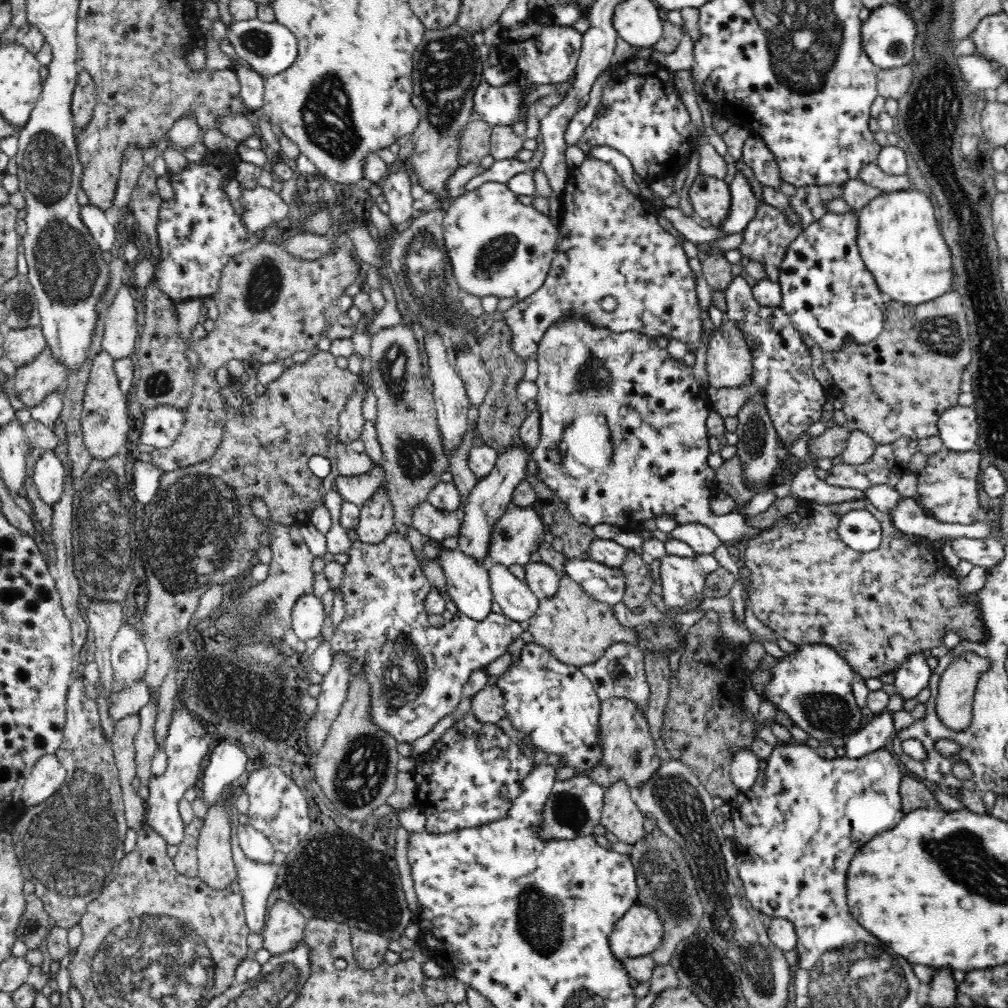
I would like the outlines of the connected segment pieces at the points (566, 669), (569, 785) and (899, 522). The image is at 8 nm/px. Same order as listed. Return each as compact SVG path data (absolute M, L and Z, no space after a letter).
M534 642L526 643L521 649L518 664L516 664L516 666L509 667L509 669L500 676L497 685L503 692L505 698L504 708L506 709L507 715L510 716L510 720L512 720L513 727L518 728L518 730L522 730L522 732L526 732L526 734L532 738L534 745L538 746L538 749L544 750L544 752L547 752L549 756L551 754L560 754L560 756L568 762L570 767L574 767L576 771L580 771L580 775L583 774L583 771L592 769L594 764L597 764L597 761L601 760L601 748L597 745L597 739L598 736L600 736L600 729L598 729L600 728L600 725L598 725L598 716L603 702L600 701L600 698L596 695L590 679L588 679L587 676L584 676L577 666L560 662L560 660L556 659L556 657L554 657L547 648L539 647Z
M576 776L572 780L556 780L552 793L546 798L542 810L542 827L540 823L534 828L534 833L549 840L574 840L578 837L593 836L592 829L600 825L604 808L605 789L587 776Z
M902 497L897 504L897 509L891 514L893 525L899 534L919 535L928 540L941 540L943 536L950 536L951 539L959 536L968 538L990 537L990 524L977 520L972 524L954 524L948 522L938 522L932 515L928 515L923 508L914 503L914 498Z

